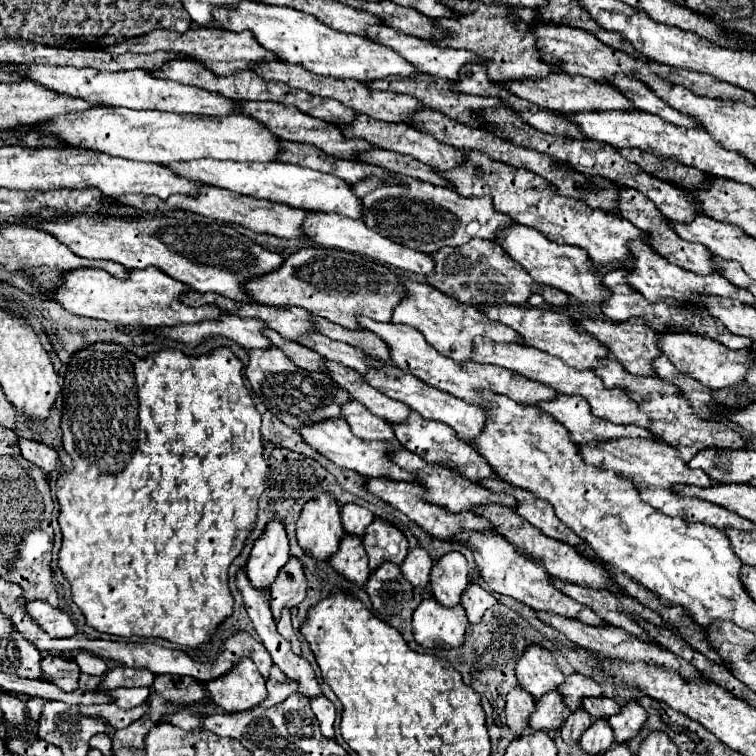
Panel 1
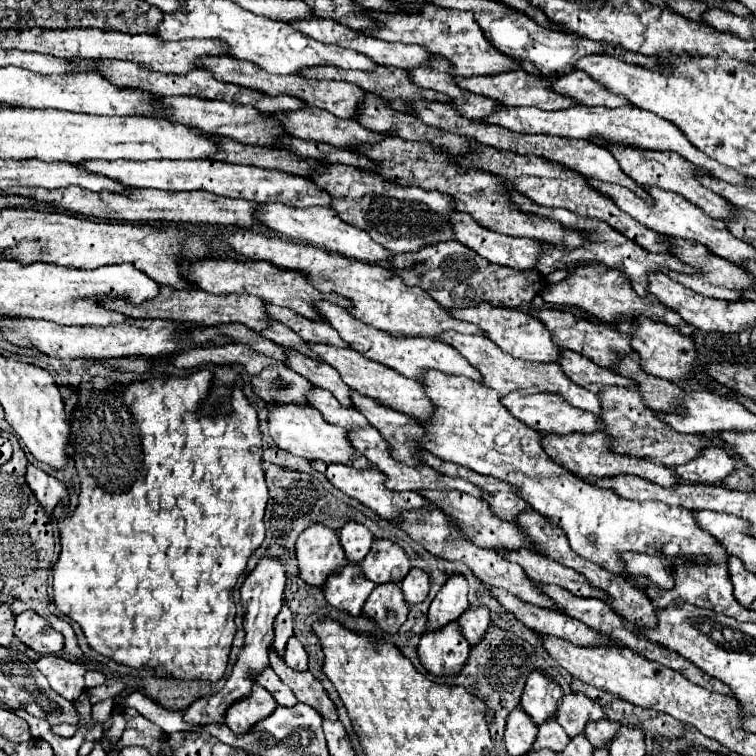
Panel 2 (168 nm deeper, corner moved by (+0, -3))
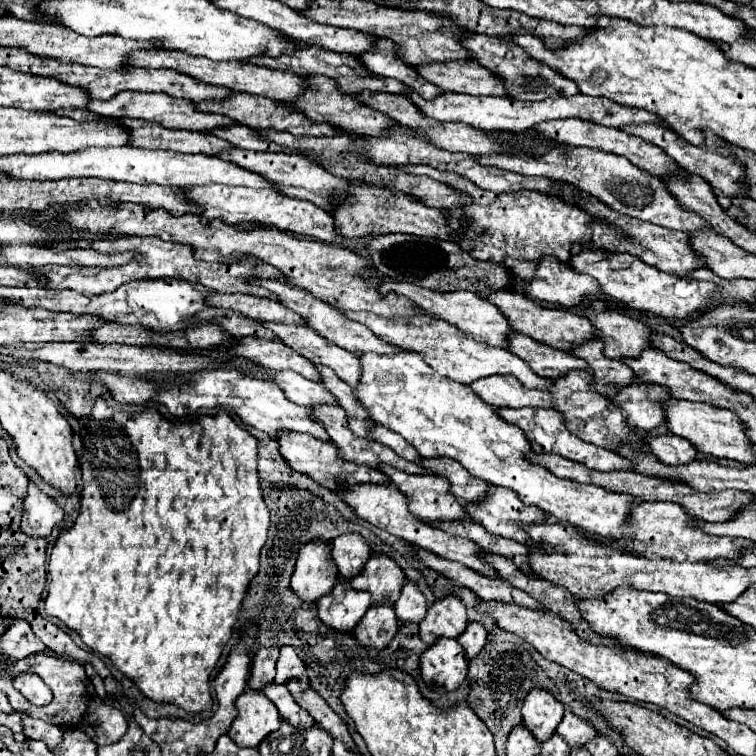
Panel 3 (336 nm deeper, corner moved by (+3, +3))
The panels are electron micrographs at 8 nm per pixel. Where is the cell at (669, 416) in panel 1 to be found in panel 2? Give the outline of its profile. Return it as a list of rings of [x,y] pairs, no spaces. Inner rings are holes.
[[[605,387],[605,391],[599,391],[601,399],[601,423],[603,423],[603,433],[613,439],[609,443],[609,449],[619,453],[619,455],[631,455],[639,459],[649,459],[653,463],[661,463],[665,467],[677,467],[683,465],[699,455],[705,447],[709,447],[709,441],[701,435],[683,435],[667,427],[663,421],[655,417],[655,411],[647,409],[641,403],[641,395],[637,395],[635,389],[625,389],[625,387]]]

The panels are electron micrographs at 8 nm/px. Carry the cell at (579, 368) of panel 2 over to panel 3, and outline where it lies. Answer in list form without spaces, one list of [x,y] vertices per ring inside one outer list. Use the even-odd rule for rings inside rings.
[[[512,333],[510,337],[510,347],[508,347],[514,355],[522,357],[532,369],[534,373],[542,375],[542,377],[562,377],[568,371],[574,369],[588,369],[586,361],[582,361],[576,355],[570,353],[562,353],[546,343],[534,341],[532,337],[526,337],[522,333]]]

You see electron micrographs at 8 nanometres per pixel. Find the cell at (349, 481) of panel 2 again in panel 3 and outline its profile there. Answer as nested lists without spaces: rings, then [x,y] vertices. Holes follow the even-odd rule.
[[[282,433],[282,437],[278,437],[280,443],[280,453],[286,459],[286,463],[300,471],[306,473],[308,477],[312,477],[314,481],[318,481],[322,487],[328,487],[330,491],[342,491],[342,487],[348,485],[362,485],[362,483],[384,483],[390,485],[390,479],[380,473],[378,469],[366,469],[366,467],[358,467],[354,463],[348,463],[346,459],[340,457],[340,451],[324,441],[318,441],[306,433]]]

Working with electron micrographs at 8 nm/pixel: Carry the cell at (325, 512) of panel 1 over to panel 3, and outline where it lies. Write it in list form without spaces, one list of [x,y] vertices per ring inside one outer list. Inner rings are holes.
[[[322,537],[310,539],[298,551],[290,587],[298,593],[300,599],[314,603],[318,601],[318,597],[330,593],[336,579],[338,567],[332,561],[330,543]]]

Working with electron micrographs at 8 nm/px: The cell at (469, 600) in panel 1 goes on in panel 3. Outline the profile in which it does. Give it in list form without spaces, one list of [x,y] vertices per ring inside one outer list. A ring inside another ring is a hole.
[[[470,621],[468,625],[466,625],[466,629],[464,629],[464,633],[462,635],[458,635],[456,637],[456,641],[464,647],[464,651],[466,651],[466,659],[472,659],[474,655],[478,655],[478,651],[484,647],[484,643],[486,643],[486,629],[484,629],[484,625],[482,623],[478,623],[478,621]]]

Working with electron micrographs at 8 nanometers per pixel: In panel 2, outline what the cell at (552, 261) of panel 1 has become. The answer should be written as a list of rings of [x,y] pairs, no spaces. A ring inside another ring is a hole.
[[[455,211],[455,215],[451,215],[449,219],[453,223],[453,233],[457,235],[455,241],[463,243],[465,247],[471,247],[475,253],[479,253],[481,257],[485,257],[491,263],[507,265],[507,267],[513,267],[513,269],[531,269],[537,263],[537,259],[539,259],[541,249],[535,243],[535,239],[519,239],[519,237],[509,237],[509,235],[495,233],[495,231],[491,231],[487,227],[481,227],[467,213],[457,213]]]

